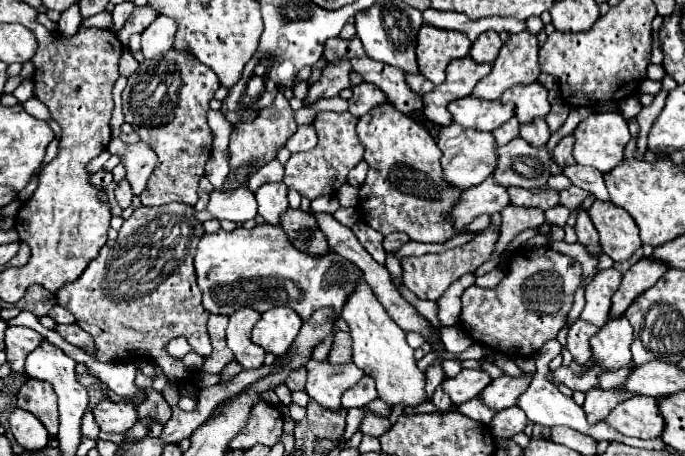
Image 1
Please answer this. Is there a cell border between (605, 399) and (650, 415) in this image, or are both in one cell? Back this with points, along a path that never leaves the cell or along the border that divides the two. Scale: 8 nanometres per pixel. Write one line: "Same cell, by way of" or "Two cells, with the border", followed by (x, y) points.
Two cells, with the border (605, 421), (618, 404), (633, 398), (635, 395)

